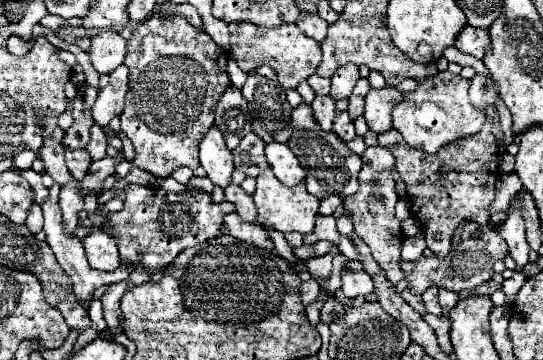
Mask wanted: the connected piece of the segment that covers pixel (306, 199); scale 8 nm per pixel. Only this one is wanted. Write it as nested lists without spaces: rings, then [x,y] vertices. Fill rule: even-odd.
[[[264,169],[260,175],[258,175],[258,183],[256,183],[256,191],[254,191],[254,203],[256,203],[256,209],[258,209],[258,223],[264,227],[264,229],[274,229],[274,231],[282,231],[282,233],[288,233],[288,231],[296,231],[296,233],[310,233],[312,227],[314,227],[314,221],[316,221],[316,215],[318,215],[318,205],[320,201],[314,199],[308,191],[306,191],[306,185],[300,183],[298,187],[282,187],[282,183],[278,183],[276,175],[270,171],[270,169]]]

